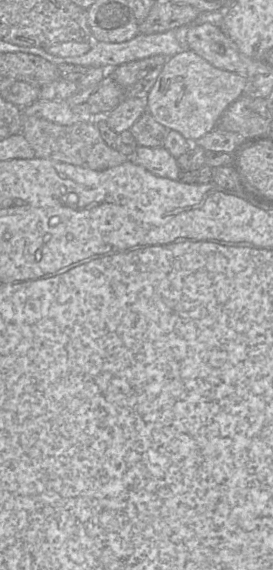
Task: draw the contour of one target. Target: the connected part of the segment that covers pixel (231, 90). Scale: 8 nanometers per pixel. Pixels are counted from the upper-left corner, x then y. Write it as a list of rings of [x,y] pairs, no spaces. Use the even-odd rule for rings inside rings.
[[[191,50],[168,58],[154,86],[146,96],[146,108],[168,130],[179,132],[191,143],[217,127],[223,112],[247,92],[248,80],[221,70]]]

